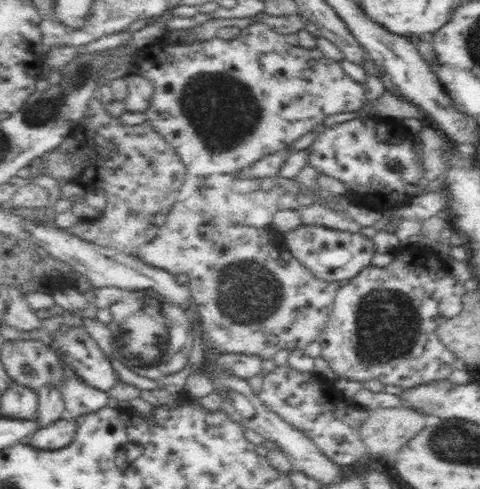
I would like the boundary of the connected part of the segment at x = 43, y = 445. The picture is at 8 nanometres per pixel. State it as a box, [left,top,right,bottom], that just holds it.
[26,417,76,450]

